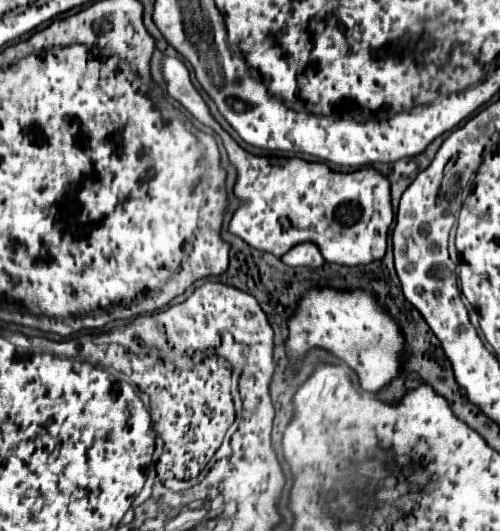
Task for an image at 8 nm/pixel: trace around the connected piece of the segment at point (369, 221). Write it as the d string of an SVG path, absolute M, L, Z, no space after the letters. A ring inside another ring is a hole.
M163 57L163 77L167 81L167 93L223 139L227 155L237 167L235 195L243 205L235 211L229 223L233 235L239 235L251 247L269 251L277 257L283 257L297 243L311 241L321 249L327 263L353 267L383 259L387 231L393 221L391 185L385 175L373 167L343 173L331 171L321 161L253 155L239 147L237 141L213 119L207 103L193 87L187 67L179 59Z

